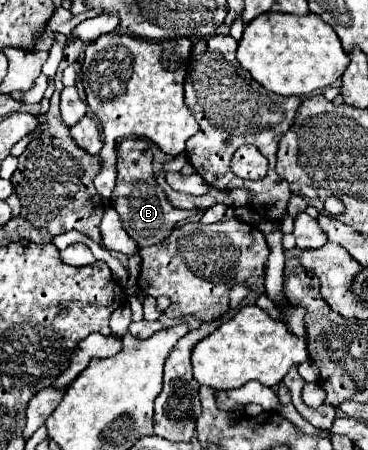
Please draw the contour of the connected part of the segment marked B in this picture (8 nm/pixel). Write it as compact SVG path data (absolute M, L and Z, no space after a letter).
M124 139L118 145L118 179L112 191L112 207L120 213L124 229L140 247L162 243L162 239L166 239L180 221L196 213L196 211L182 211L170 205L164 189L154 179L152 151L148 143L142 139Z

